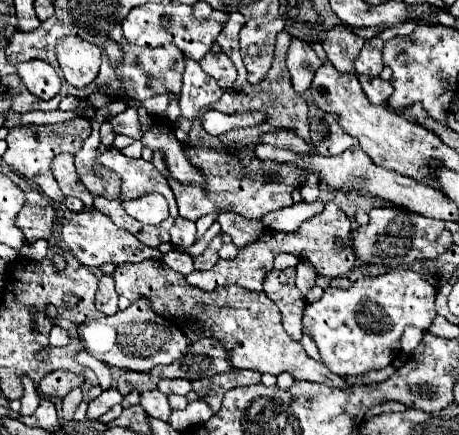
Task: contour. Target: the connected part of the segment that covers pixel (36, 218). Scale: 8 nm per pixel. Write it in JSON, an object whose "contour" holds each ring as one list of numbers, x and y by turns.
{"contour":[[27,204,19,210,17,214,17,228,23,230,23,236,27,238,27,242,35,242,39,238,49,238,51,236,51,228,53,228,53,220,55,220,55,210,51,204,51,218,45,216,43,212,35,212,33,208,29,208]]}

